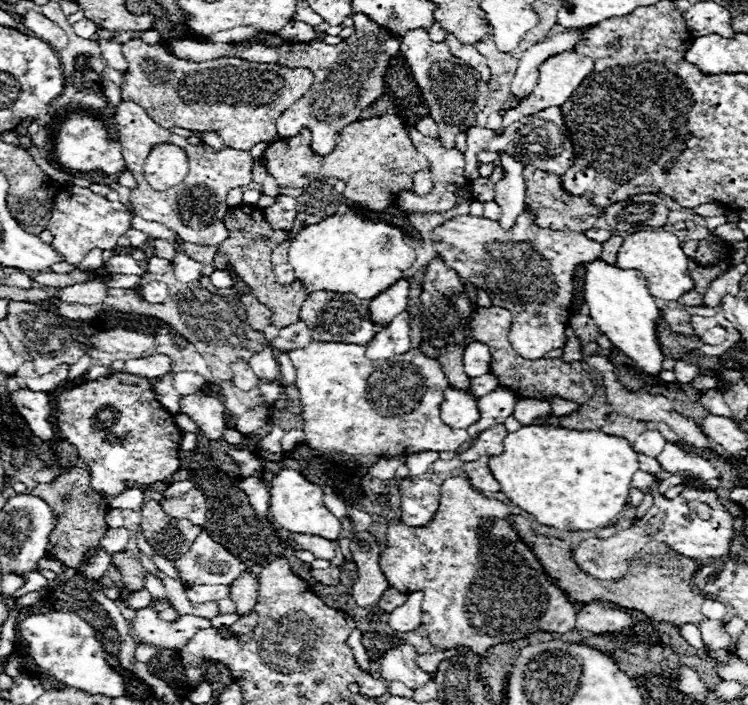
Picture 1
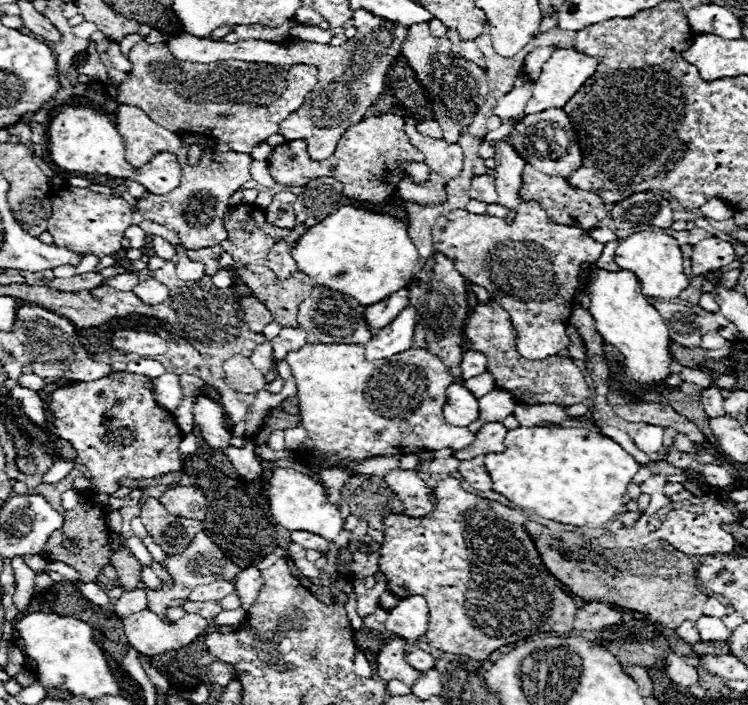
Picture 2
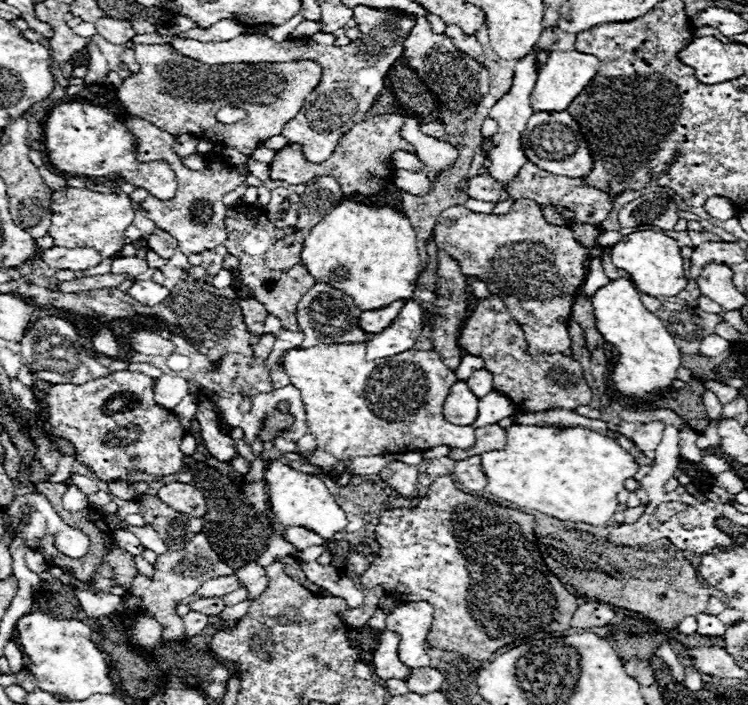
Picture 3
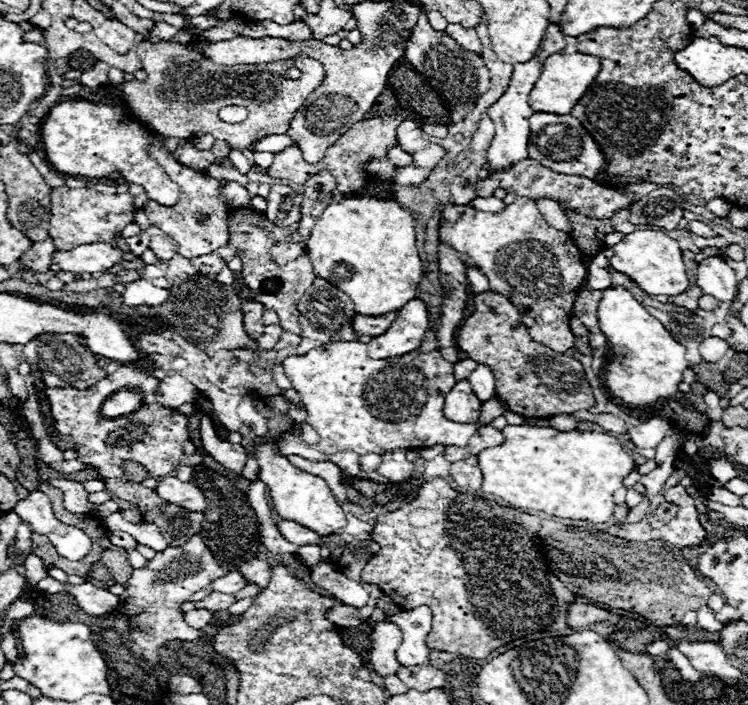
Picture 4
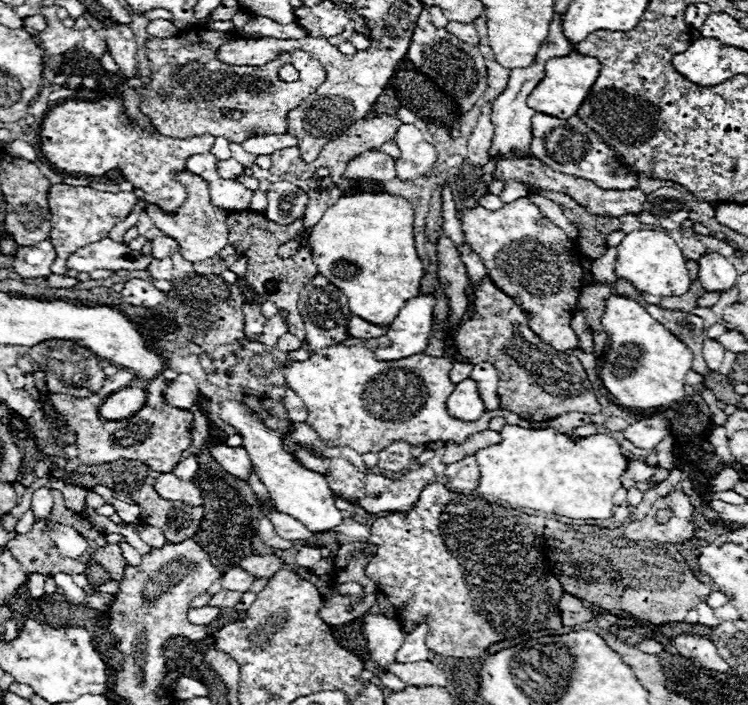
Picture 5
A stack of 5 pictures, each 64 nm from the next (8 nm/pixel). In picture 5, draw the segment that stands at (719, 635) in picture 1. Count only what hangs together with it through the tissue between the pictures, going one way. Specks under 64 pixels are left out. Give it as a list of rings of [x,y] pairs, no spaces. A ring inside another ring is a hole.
[[[698,604],[696,606],[696,610],[698,610],[698,622],[702,624],[702,626],[708,626],[708,628],[714,628],[716,624],[720,624],[718,622],[718,618],[714,616],[714,610],[708,606],[708,604]]]

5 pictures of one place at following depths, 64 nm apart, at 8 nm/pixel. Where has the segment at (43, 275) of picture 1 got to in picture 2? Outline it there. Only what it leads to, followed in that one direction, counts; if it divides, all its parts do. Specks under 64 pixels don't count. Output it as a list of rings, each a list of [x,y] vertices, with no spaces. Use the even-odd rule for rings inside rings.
[[[88,272],[88,274],[78,274],[72,278],[54,278],[54,280],[46,280],[48,286],[60,290],[60,292],[80,292],[80,290],[92,290],[96,286],[102,286],[104,278],[96,272]]]

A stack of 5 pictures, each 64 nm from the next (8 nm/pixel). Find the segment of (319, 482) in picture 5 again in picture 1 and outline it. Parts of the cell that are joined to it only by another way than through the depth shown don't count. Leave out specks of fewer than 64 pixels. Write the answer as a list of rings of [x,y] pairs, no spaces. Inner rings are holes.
[[[286,468],[280,470],[270,482],[270,514],[280,528],[296,534],[314,534],[326,540],[336,540],[342,532],[342,522],[324,506],[322,488],[308,482],[300,472]]]

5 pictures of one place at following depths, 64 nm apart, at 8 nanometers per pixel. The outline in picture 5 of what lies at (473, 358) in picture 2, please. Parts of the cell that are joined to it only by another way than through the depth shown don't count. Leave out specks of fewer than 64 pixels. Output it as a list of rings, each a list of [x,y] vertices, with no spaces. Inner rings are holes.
[[[456,362],[456,364],[452,366],[450,380],[452,380],[454,384],[458,384],[458,382],[466,380],[466,378],[470,376],[470,372],[472,372],[472,364],[470,364],[470,362]]]

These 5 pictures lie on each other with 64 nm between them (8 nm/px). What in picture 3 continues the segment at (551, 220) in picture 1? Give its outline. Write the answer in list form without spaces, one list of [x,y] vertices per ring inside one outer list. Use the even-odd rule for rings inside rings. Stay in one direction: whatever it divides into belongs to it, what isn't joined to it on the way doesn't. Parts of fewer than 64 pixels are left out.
[[[526,162],[520,170],[520,174],[516,176],[516,180],[508,186],[508,192],[514,200],[520,198],[528,198],[528,200],[536,200],[538,204],[552,204],[556,208],[556,212],[560,212],[560,216],[564,220],[568,220],[570,224],[574,222],[582,222],[582,224],[600,224],[608,218],[610,210],[612,210],[612,198],[596,188],[588,188],[582,186],[580,178],[566,178],[566,176],[556,176],[550,172],[540,170],[538,166]]]

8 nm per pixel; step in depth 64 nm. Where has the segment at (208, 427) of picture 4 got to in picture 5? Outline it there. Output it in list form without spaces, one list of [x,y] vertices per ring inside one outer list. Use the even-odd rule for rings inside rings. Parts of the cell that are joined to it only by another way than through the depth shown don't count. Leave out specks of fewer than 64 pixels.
[[[208,436],[208,446],[210,446],[210,454],[212,458],[230,474],[246,480],[248,474],[250,474],[250,458],[248,458],[248,452],[242,448],[242,446],[226,446],[226,444],[214,444]]]

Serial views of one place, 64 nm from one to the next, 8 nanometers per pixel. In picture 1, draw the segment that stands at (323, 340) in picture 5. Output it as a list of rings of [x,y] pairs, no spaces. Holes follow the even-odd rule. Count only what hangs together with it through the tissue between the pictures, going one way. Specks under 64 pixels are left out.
[[[312,292],[300,310],[300,320],[316,330],[314,340],[344,340],[350,344],[368,344],[378,330],[378,326],[370,320],[370,300],[360,300],[352,292]]]

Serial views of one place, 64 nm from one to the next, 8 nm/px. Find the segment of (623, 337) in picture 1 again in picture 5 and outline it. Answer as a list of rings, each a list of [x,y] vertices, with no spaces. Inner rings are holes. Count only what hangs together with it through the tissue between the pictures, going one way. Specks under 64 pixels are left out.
[[[610,296],[602,316],[608,334],[608,350],[600,362],[600,378],[606,390],[626,408],[660,408],[686,400],[686,372],[692,370],[692,352],[668,328],[656,322],[638,302],[626,296]]]

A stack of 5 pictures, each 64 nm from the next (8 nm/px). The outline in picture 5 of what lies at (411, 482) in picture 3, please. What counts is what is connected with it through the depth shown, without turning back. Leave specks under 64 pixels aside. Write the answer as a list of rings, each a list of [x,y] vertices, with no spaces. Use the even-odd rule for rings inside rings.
[[[394,442],[392,446],[384,448],[378,456],[380,456],[380,462],[378,466],[386,472],[392,472],[394,476],[398,474],[404,474],[408,468],[410,468],[410,462],[412,462],[412,454],[410,454],[412,446],[406,444],[406,442]]]

